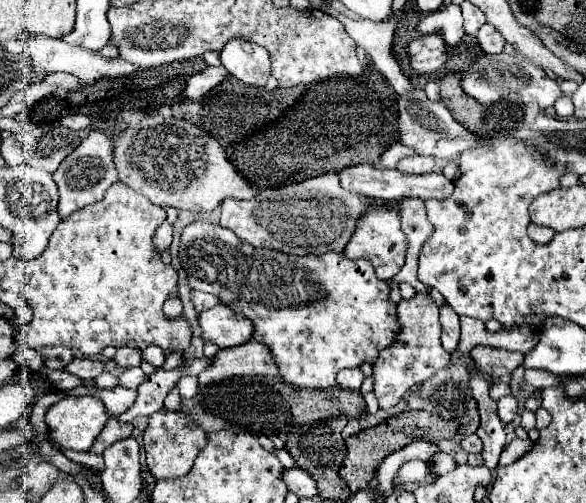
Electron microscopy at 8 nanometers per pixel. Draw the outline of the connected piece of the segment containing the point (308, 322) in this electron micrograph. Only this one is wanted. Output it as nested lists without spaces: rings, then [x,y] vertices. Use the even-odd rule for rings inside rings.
[[[194,222],[184,228],[180,260],[194,290],[218,294],[226,306],[246,314],[246,318],[254,322],[254,340],[270,346],[280,374],[292,386],[332,388],[338,370],[360,368],[364,362],[372,364],[402,332],[396,304],[390,300],[390,286],[376,278],[368,260],[350,260],[338,252],[326,252],[322,256],[292,256],[254,248],[242,242],[234,232],[210,222]]]

